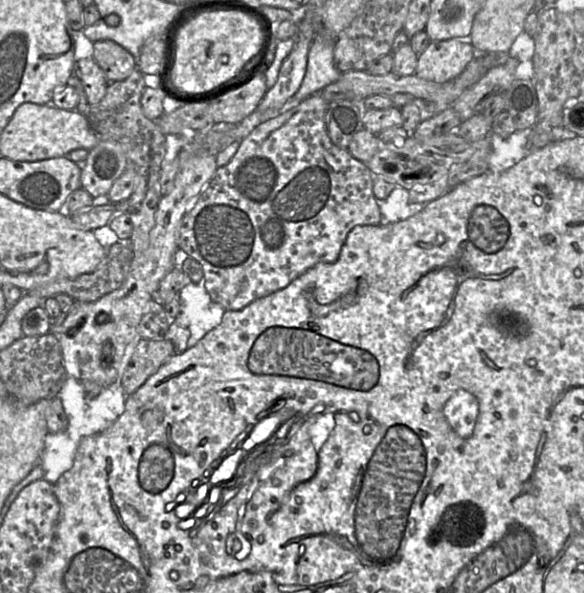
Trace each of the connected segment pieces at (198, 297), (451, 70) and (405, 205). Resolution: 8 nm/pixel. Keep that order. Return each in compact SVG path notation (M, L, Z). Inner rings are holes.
M190 283L179 292L180 312L173 323L189 329L189 347L221 323L225 309L214 302L202 283Z
M467 38L431 41L418 56L415 75L446 83L458 77L475 56L476 50Z
M395 186L386 199L378 200L381 220L380 225L405 220L420 212L425 204L411 203L409 201L409 191L401 186Z

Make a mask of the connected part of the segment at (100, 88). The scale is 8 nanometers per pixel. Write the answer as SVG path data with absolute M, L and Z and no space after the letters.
M93 58L80 59L76 63L75 74L82 83L89 105L98 104L110 83L101 67Z

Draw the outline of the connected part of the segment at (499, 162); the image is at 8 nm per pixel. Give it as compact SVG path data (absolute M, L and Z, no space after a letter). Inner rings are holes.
M530 129L516 130L506 139L492 136L492 151L488 158L487 173L501 173L528 156Z

